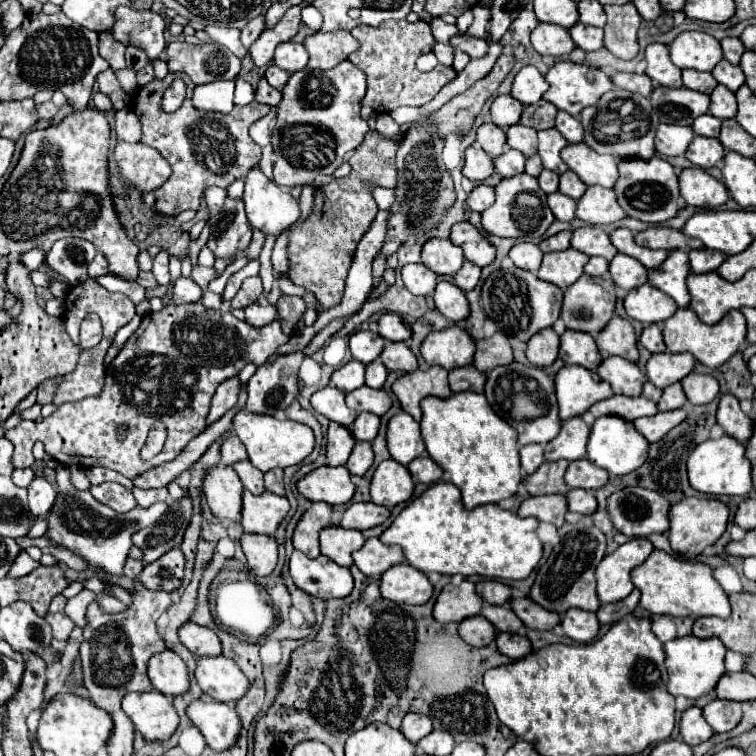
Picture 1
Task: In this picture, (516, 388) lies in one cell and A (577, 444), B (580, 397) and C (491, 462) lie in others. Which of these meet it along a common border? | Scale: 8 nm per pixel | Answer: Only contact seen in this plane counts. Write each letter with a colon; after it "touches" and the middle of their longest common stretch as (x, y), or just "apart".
A: touches (556, 434)
B: touches (556, 400)
C: touches (502, 418)

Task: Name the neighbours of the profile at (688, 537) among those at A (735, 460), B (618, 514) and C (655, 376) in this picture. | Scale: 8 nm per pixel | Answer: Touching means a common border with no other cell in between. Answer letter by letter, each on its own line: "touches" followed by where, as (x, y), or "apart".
A: touches (709, 495)
B: touches (668, 518)
C: apart

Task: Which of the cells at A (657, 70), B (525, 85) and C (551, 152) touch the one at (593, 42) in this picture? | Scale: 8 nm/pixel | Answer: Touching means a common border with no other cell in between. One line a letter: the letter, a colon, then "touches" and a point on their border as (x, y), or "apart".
A: apart
B: apart
C: apart

